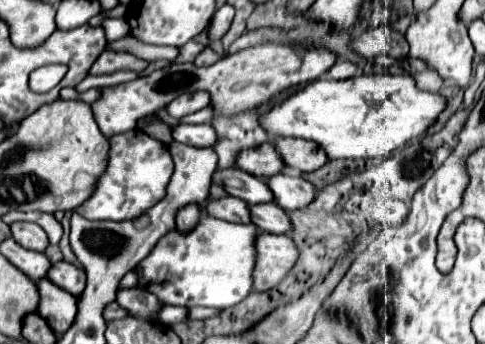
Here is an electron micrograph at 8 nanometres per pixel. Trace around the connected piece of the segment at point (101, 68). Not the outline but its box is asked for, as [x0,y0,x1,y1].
[89,50,149,76]

